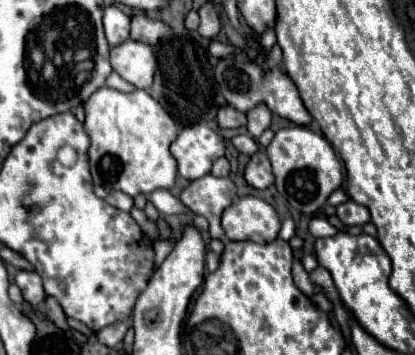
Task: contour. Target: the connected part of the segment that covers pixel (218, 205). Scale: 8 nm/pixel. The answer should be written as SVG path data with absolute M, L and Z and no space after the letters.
M205 174L199 180L193 180L179 196L179 200L189 206L193 212L205 216L211 224L211 238L223 240L223 228L219 218L223 210L237 196L237 186L231 178L217 178L213 174Z

